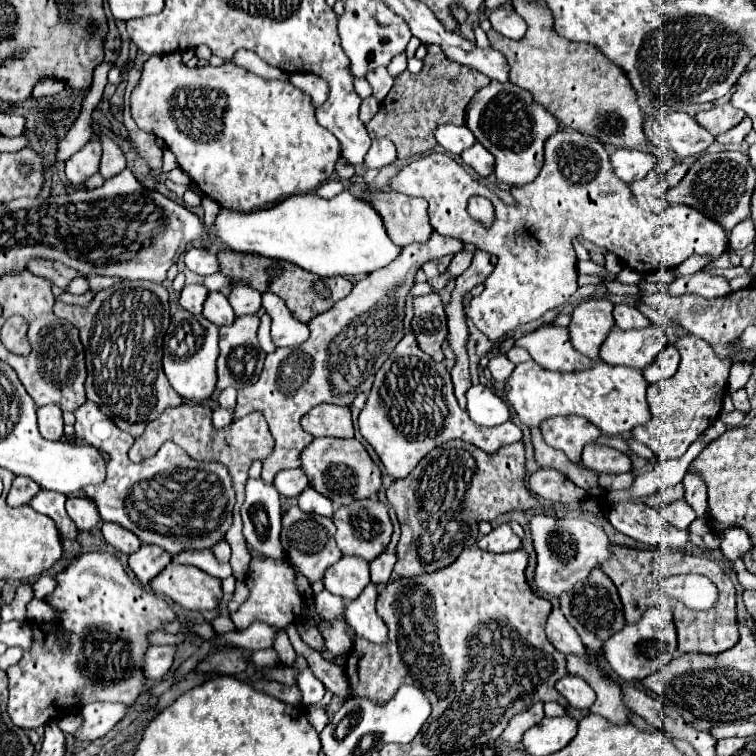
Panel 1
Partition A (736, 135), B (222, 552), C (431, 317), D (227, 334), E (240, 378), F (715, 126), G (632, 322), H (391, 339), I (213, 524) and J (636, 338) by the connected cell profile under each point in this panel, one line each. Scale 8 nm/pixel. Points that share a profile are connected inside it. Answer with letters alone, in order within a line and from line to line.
A
B
C
D E
F
G
H
I
J

